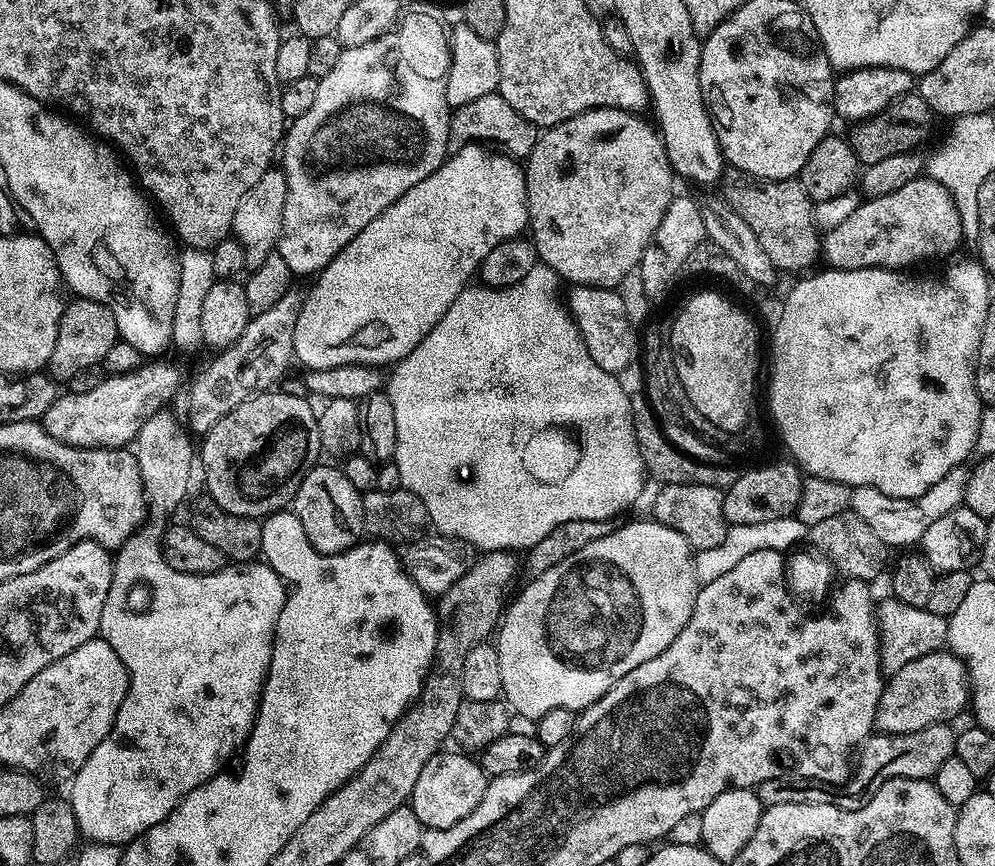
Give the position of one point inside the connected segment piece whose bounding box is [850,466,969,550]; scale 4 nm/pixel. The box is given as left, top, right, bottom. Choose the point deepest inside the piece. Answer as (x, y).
(898, 521)

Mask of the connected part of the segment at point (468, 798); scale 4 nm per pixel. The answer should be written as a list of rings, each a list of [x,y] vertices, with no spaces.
[[[460,750],[448,751],[436,752],[430,758],[430,762],[422,766],[422,774],[418,774],[418,782],[414,782],[410,806],[414,814],[418,814],[418,822],[422,822],[428,830],[449,828],[454,826],[454,822],[462,822],[462,818],[466,818],[466,814],[470,814],[474,806],[482,802],[488,789],[490,777],[481,768],[479,759]]]

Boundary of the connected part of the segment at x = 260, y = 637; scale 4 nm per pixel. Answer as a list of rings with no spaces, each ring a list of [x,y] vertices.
[[[145,523],[133,532],[132,537],[115,553],[112,566],[112,581],[110,594],[106,594],[106,606],[102,606],[99,635],[122,658],[128,671],[128,693],[122,698],[122,706],[118,706],[118,714],[114,718],[114,726],[102,742],[86,758],[86,762],[76,771],[70,781],[72,793],[72,809],[76,819],[76,830],[81,837],[93,840],[96,846],[101,844],[118,844],[126,846],[134,838],[138,838],[150,826],[158,826],[178,807],[180,800],[190,790],[202,786],[221,771],[220,768],[232,755],[243,749],[248,733],[252,730],[252,723],[256,721],[256,709],[260,707],[260,693],[264,690],[264,680],[268,677],[268,667],[272,661],[272,644],[276,641],[276,623],[278,614],[282,614],[282,606],[286,599],[286,584],[281,580],[267,562],[249,562],[246,564],[229,563],[220,572],[195,576],[182,574],[174,570],[164,557],[162,547],[161,525]]]

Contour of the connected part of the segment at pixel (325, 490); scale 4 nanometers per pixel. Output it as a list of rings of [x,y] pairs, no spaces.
[[[321,463],[310,470],[298,486],[296,497],[292,499],[291,511],[296,513],[298,522],[302,522],[302,530],[306,530],[306,538],[320,552],[334,554],[346,552],[355,544],[361,543],[364,531],[364,511],[362,510],[362,494],[350,486],[350,478],[339,467]]]

